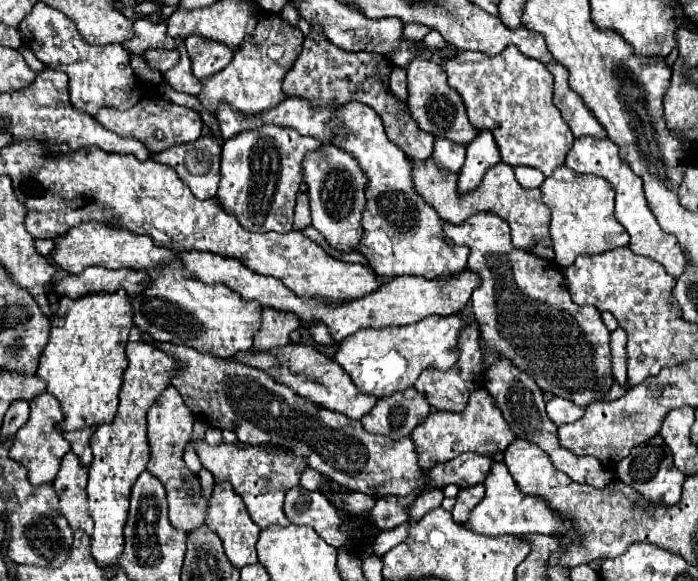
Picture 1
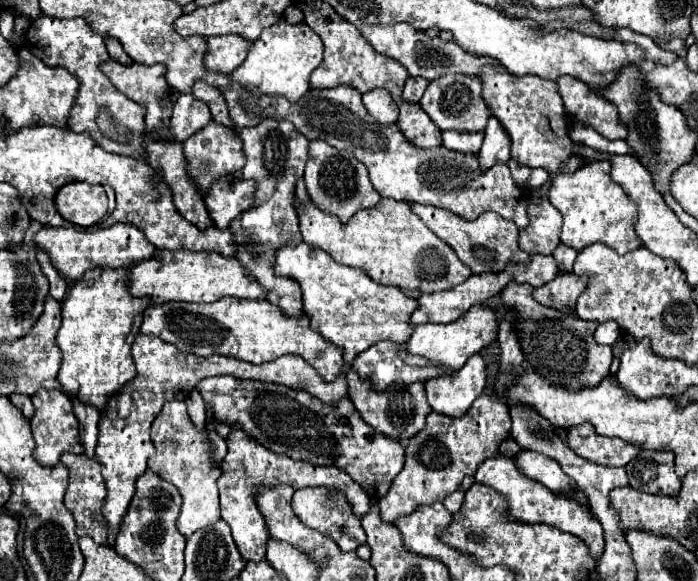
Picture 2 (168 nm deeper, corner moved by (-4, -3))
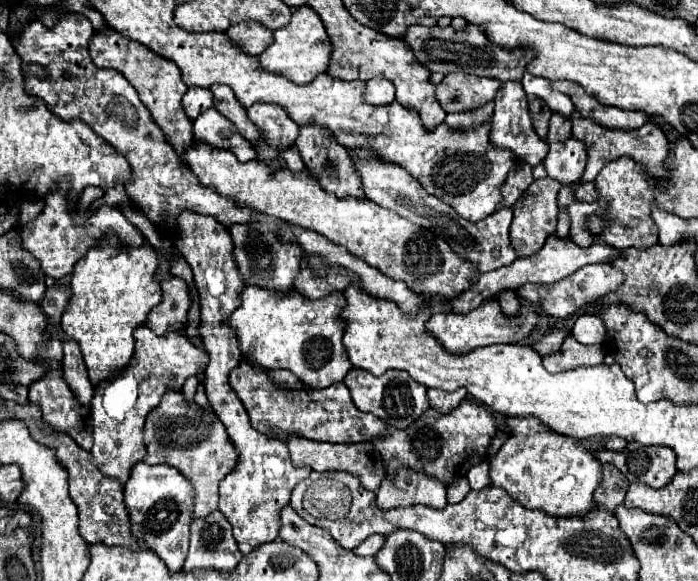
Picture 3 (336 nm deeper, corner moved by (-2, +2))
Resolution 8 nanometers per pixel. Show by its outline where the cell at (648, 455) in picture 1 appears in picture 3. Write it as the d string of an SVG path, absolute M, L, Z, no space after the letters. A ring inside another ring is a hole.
M628 443L620 455L608 453L630 483L646 483L648 487L666 487L676 475L676 455L670 447L642 447Z

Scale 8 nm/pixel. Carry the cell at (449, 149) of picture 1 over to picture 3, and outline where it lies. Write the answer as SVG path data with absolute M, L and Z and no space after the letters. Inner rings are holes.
M488 103L486 107L480 107L478 111L464 111L464 113L450 113L446 115L444 123L452 129L470 129L470 127L478 127L482 123L486 123L490 119L490 111L492 111L492 103Z

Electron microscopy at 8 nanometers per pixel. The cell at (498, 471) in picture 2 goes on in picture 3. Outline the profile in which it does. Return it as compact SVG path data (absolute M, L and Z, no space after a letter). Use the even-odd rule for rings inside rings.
M510 417L508 419L508 441L500 447L496 455L488 459L490 463L490 485L502 487L510 493L514 501L518 501L526 509L538 509L552 517L586 517L592 511L592 493L600 483L600 461L594 459L592 449L588 449L582 441L572 437L564 437L560 433L548 431L538 419L530 417Z

